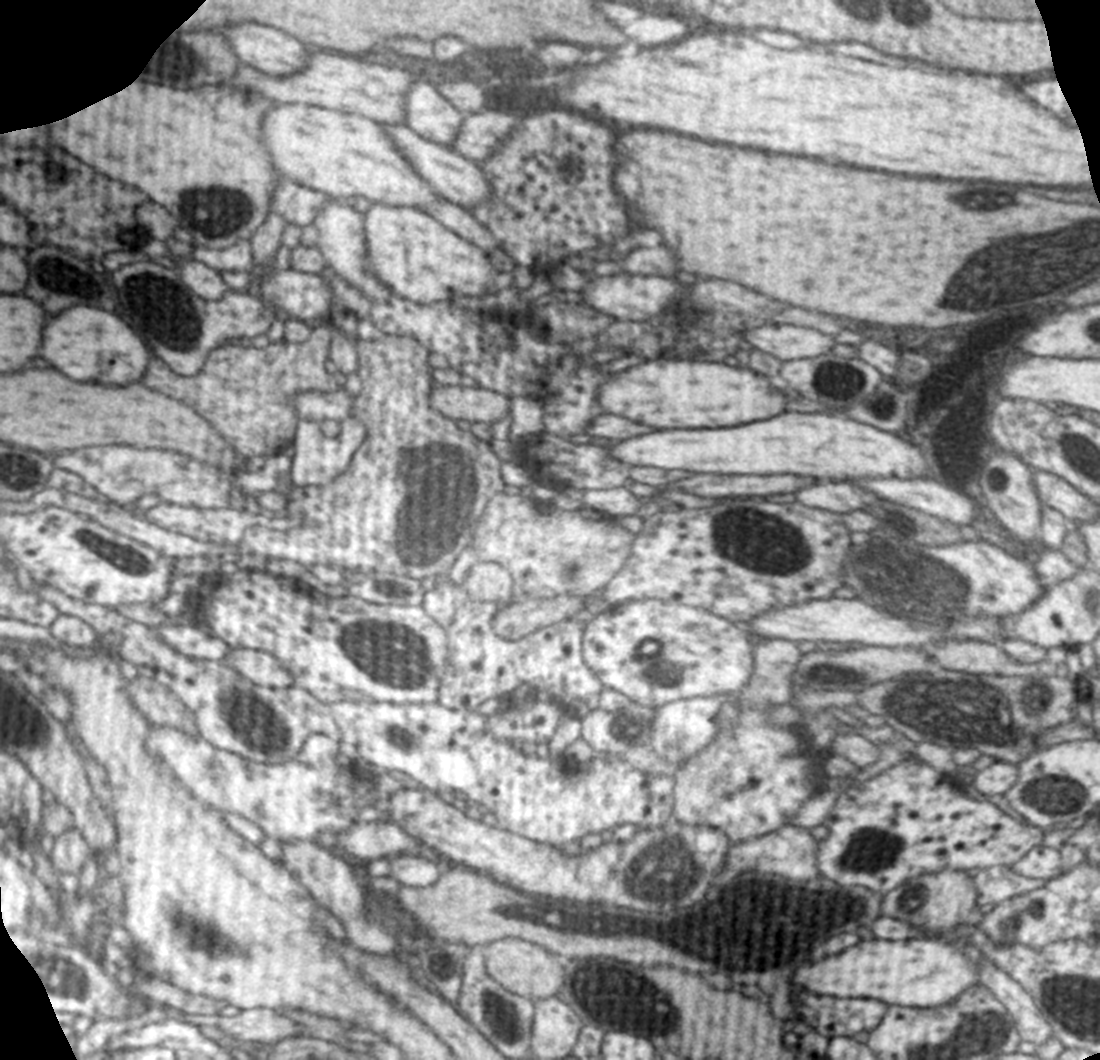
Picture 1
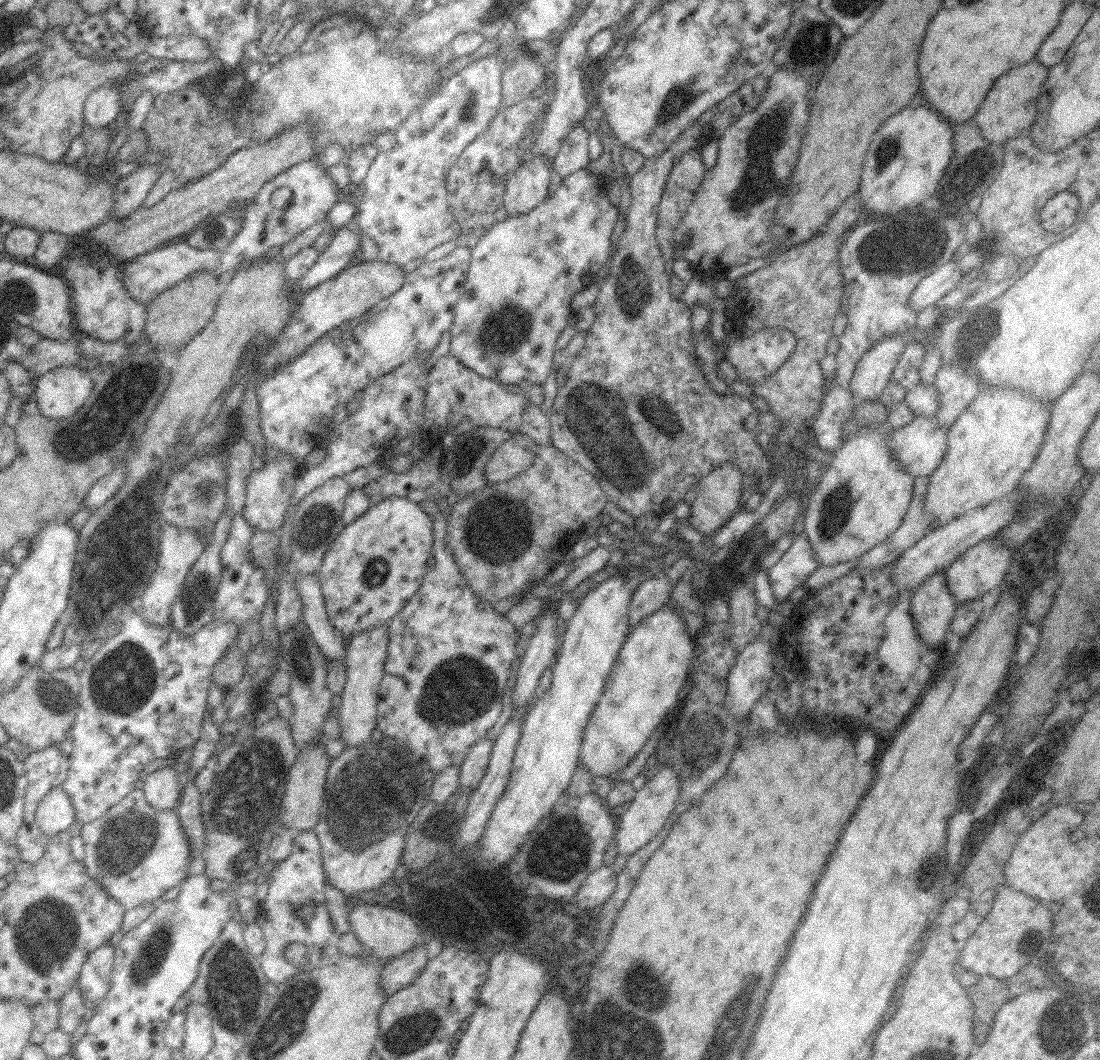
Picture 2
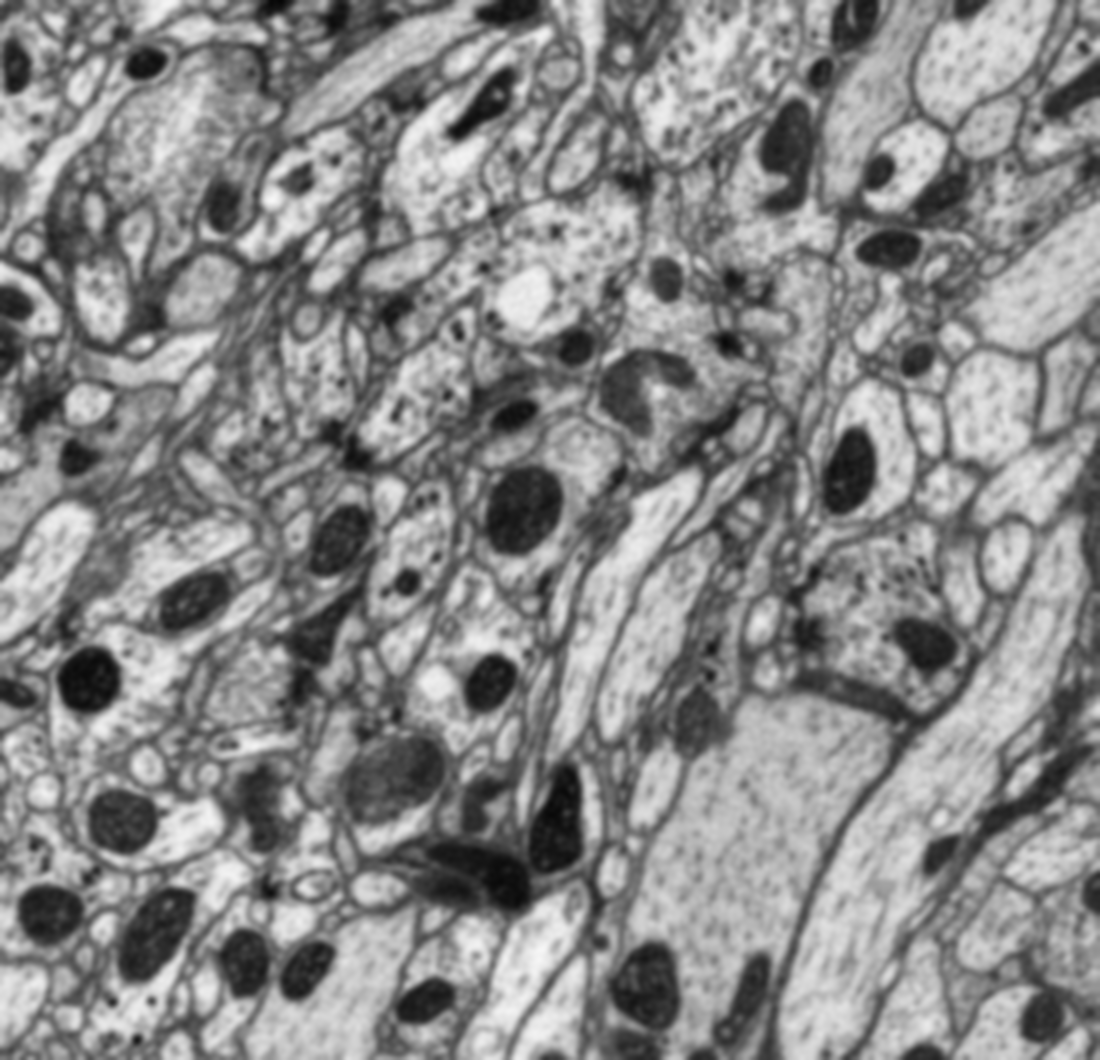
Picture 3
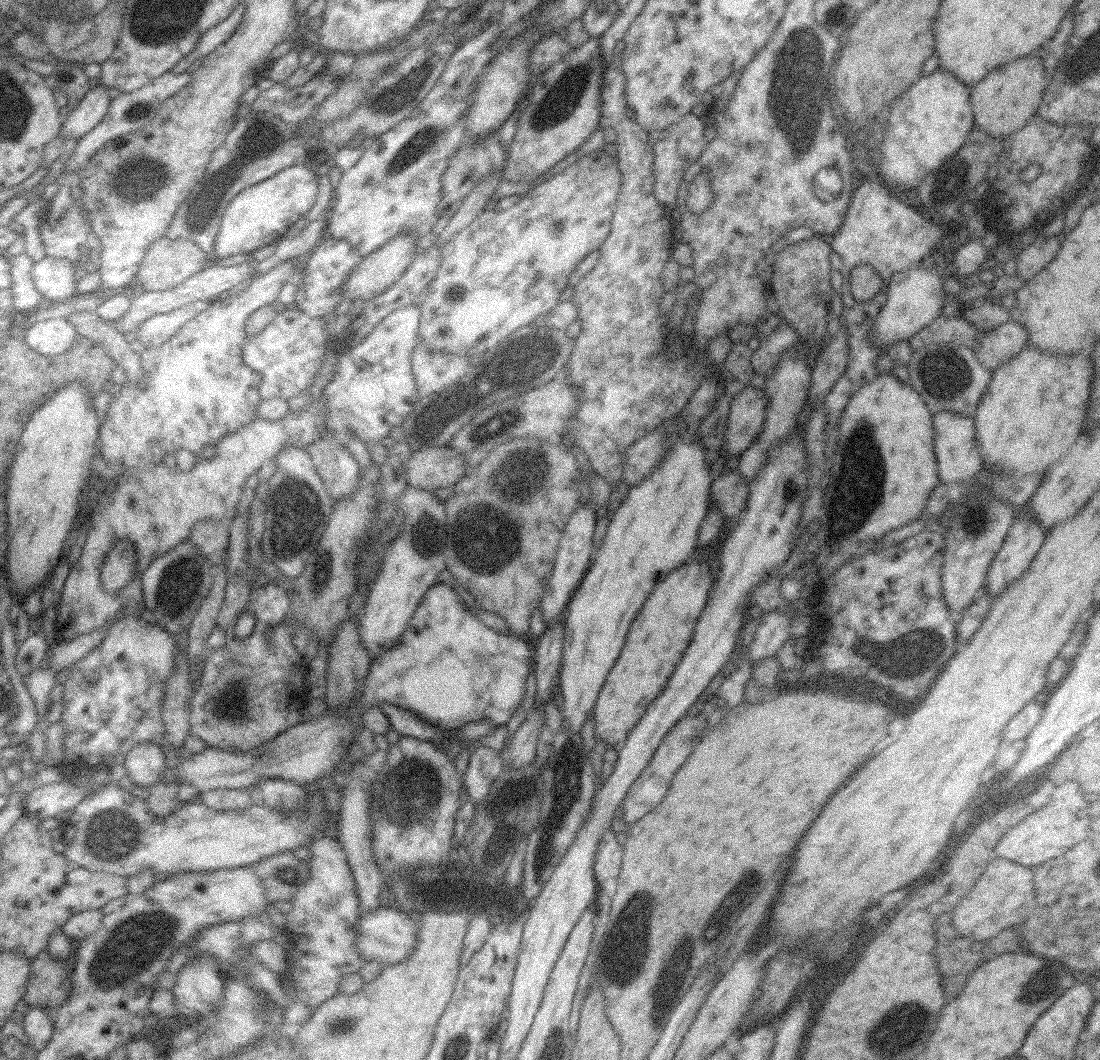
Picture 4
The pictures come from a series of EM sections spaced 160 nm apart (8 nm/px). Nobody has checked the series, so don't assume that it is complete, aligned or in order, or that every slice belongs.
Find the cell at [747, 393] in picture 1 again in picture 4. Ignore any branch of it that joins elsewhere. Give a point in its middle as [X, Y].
[641, 673]

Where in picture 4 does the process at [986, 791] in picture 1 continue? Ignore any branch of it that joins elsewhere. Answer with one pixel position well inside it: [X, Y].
[145, 764]

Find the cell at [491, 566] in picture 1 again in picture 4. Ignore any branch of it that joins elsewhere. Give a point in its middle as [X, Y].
[438, 468]

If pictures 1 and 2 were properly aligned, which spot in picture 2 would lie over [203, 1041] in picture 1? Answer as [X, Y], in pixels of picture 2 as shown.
[240, 43]

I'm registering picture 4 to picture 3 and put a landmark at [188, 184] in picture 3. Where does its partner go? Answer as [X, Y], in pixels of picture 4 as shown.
[165, 205]

